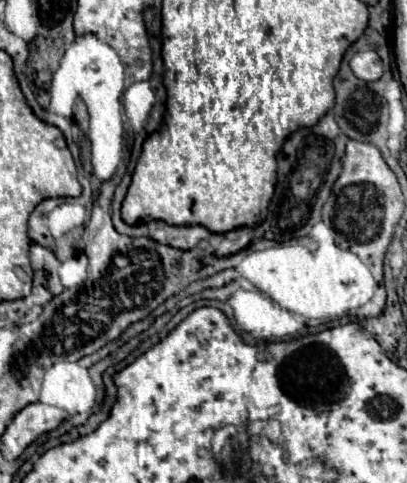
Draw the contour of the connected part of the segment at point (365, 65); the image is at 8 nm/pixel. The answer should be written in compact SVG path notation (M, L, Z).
M359 51L351 57L349 61L351 71L355 73L355 77L363 79L363 81L377 81L383 75L383 63L379 59L379 55L375 51Z

